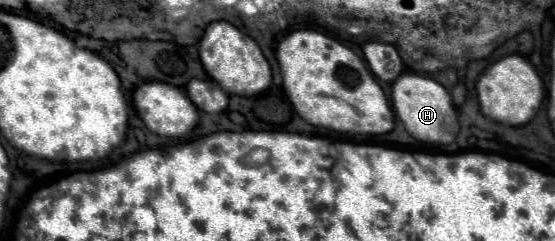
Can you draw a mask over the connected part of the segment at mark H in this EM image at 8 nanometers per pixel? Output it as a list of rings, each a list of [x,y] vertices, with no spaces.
[[[405,72],[399,76],[399,80],[393,82],[391,90],[391,100],[397,118],[405,124],[405,130],[419,142],[441,142],[441,144],[451,144],[459,132],[459,122],[457,122],[457,110],[451,102],[451,96],[447,90],[435,82],[433,78],[419,76],[413,72]]]

